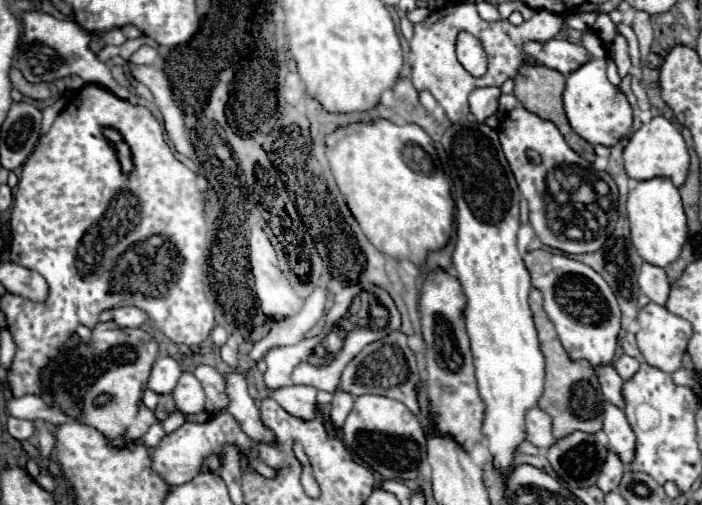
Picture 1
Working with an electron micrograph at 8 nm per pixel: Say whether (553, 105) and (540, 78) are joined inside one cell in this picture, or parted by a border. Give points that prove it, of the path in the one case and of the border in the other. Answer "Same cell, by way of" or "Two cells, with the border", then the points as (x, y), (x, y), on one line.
Same cell, by way of (542, 92)

